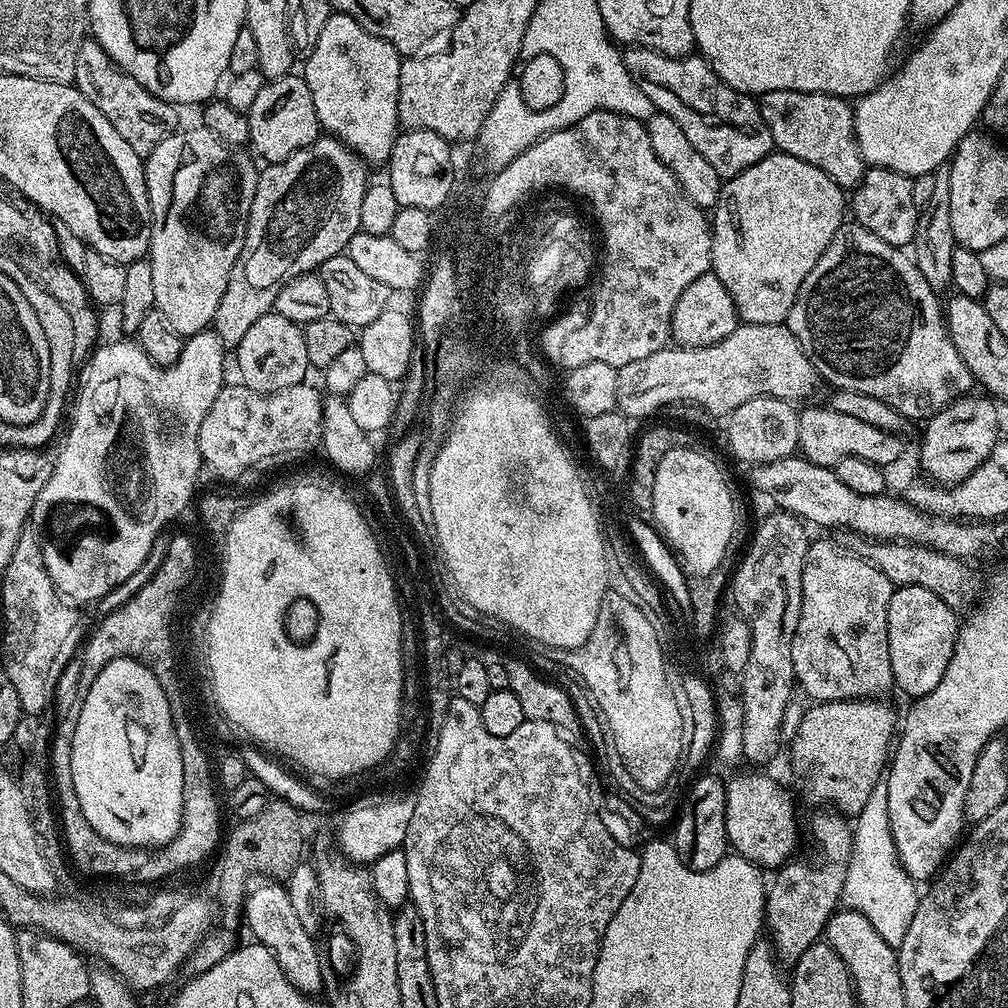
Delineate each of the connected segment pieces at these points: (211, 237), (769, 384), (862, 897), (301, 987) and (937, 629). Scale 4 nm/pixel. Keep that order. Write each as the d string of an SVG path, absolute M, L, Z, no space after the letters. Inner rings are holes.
M202 126L186 128L158 142L144 160L144 177L152 207L152 240L148 243L146 259L154 270L155 308L185 338L197 336L211 325L218 302L222 302L222 294L226 294L230 270L234 270L234 262L238 262L242 254L258 175L257 161L247 151L223 144Z
M737 323L736 329L722 342L714 342L701 348L682 348L669 346L650 354L646 358L638 358L638 362L630 362L618 369L619 411L629 418L636 416L652 416L656 411L667 409L670 402L685 400L702 406L714 418L726 418L742 402L750 402L750 398L773 396L779 400L797 402L804 400L818 385L816 367L802 350L798 338L784 324L746 324Z
M865 810L854 820L852 858L842 886L840 904L862 914L862 918L867 918L870 926L878 930L890 947L899 949L902 938L906 938L906 930L910 930L914 910L918 910L921 893L916 892L917 881L912 880L900 865L887 815L871 816L870 813Z
M260 882L257 888L256 885L249 887L244 898L242 918L248 922L248 928L252 931L251 939L266 946L266 950L274 954L278 966L282 966L282 972L286 974L286 978L290 978L299 992L323 993L325 961L322 959L321 949L320 952L316 949L316 944L312 941L315 940L313 933L302 926L283 883Z
M923 586L897 587L890 598L888 611L888 641L893 685L897 689L900 687L908 698L930 694L930 690L934 690L934 686L942 682L946 666L950 666L957 631L958 613L946 606L946 602L938 598L938 594L925 590Z

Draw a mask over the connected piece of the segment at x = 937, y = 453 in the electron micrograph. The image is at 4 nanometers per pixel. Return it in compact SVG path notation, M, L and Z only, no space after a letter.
M969 394L957 396L956 399L944 407L938 414L929 416L924 428L924 441L920 444L920 468L925 472L927 479L932 482L943 482L951 486L962 482L965 476L974 474L978 466L982 466L993 455L996 448L996 439L1000 436L1000 412L995 399L987 395Z

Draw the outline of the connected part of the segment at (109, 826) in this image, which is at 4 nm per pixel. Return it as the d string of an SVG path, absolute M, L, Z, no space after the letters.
M129 656L114 658L94 678L88 692L83 693L84 700L76 712L76 725L74 726L74 738L72 739L72 753L70 754L70 774L74 778L74 794L78 794L78 806L82 806L82 814L86 816L87 822L104 839L114 844L126 847L140 848L145 850L157 850L170 843L180 833L180 823L183 818L183 776L182 776L182 754L178 738L175 736L174 722L171 721L170 702L166 698L166 690L158 682L151 670L140 660Z

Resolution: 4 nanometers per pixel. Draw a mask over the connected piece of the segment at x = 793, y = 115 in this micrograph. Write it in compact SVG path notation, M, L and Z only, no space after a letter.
M774 90L765 92L759 97L760 113L772 135L772 143L779 151L790 154L794 158L802 158L802 162L810 162L810 166L818 166L842 189L852 190L860 183L866 171L866 165L860 147L856 141L854 130L854 108L843 96L827 96L825 92L795 92L794 90Z

